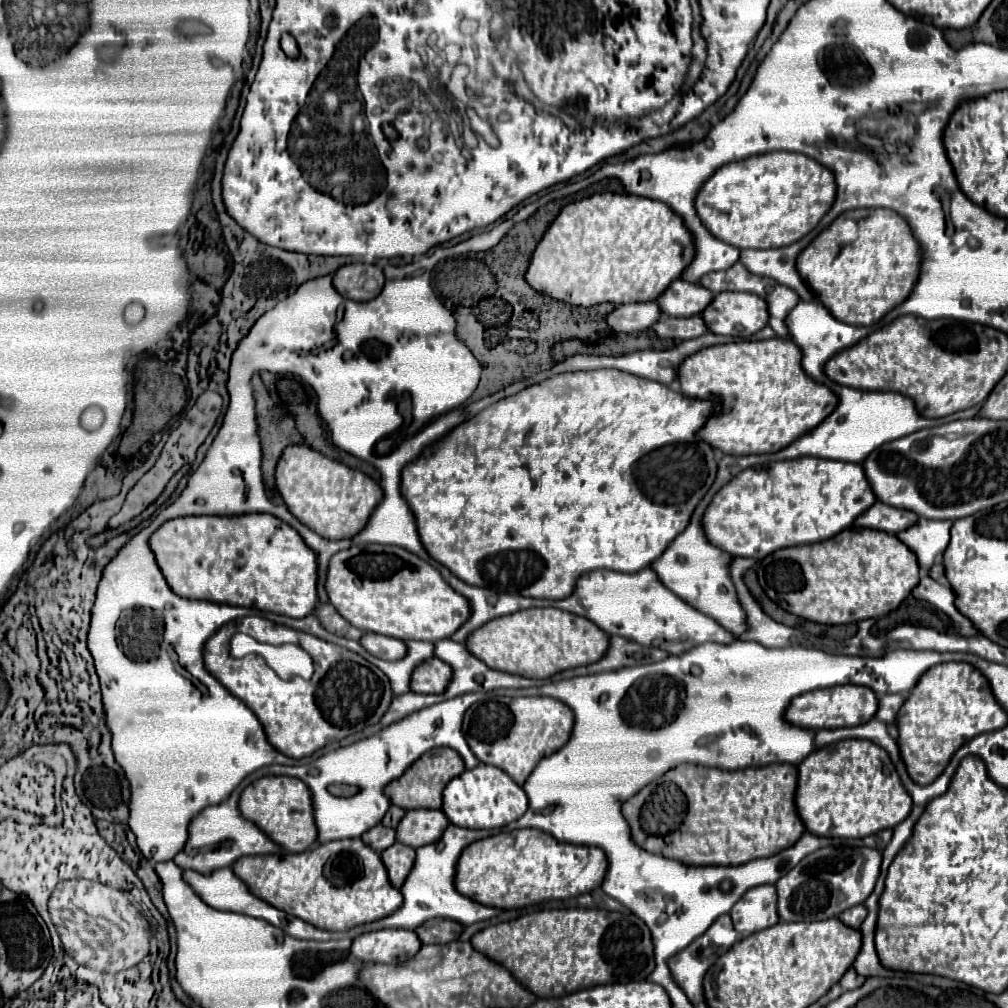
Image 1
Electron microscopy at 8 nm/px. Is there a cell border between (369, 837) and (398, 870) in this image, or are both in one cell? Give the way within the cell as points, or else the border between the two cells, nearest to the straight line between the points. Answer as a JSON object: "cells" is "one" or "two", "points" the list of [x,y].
{"cells":"two","points":[[380,855],[383,853],[383,850],[386,850],[387,848],[389,848],[389,846],[392,846],[396,841]]}

